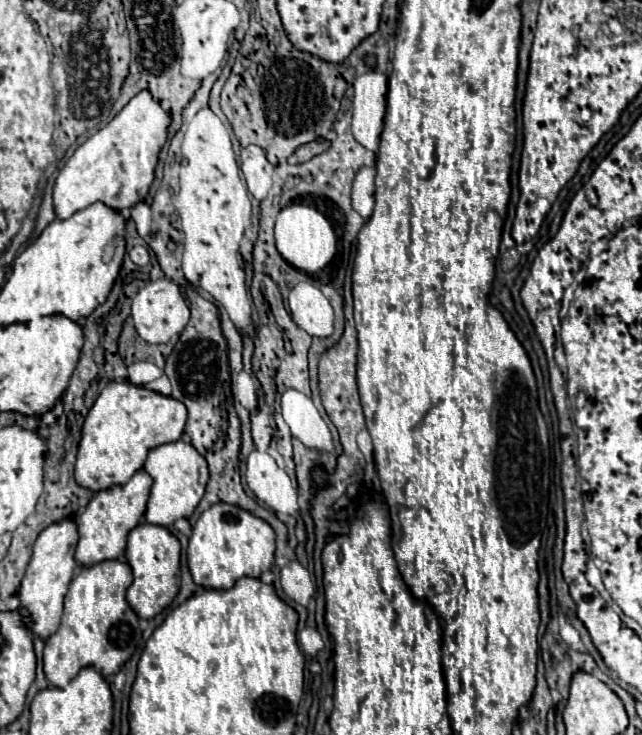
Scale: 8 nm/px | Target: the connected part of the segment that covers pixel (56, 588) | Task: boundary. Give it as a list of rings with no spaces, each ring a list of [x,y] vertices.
[[[67,517],[59,523],[51,523],[47,529],[43,529],[33,545],[33,557],[29,561],[29,567],[25,571],[25,577],[21,581],[17,595],[21,599],[21,607],[25,607],[31,613],[27,619],[27,625],[41,639],[47,639],[51,633],[55,633],[57,625],[61,623],[63,599],[67,595],[73,573],[77,569],[77,561],[75,561],[77,541],[79,541],[77,523],[75,523],[75,519]]]

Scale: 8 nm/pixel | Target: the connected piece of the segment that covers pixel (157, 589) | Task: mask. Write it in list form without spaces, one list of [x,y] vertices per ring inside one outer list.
[[[141,523],[129,533],[125,557],[133,569],[133,583],[127,589],[127,601],[139,617],[151,619],[157,613],[161,613],[165,607],[169,607],[179,591],[181,543],[167,527]]]

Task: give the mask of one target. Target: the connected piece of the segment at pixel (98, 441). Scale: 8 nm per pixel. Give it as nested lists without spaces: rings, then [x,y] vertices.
[[[111,381],[97,397],[83,425],[77,451],[75,479],[79,485],[101,491],[109,485],[123,485],[145,463],[149,449],[177,441],[183,435],[187,409],[181,401],[129,381]]]

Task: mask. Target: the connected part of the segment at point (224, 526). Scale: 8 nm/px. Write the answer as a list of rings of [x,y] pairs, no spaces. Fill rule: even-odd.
[[[217,503],[211,505],[197,523],[189,537],[187,563],[193,575],[193,581],[207,589],[231,589],[241,577],[259,577],[265,573],[275,559],[275,529],[255,517],[253,513],[229,505]]]

